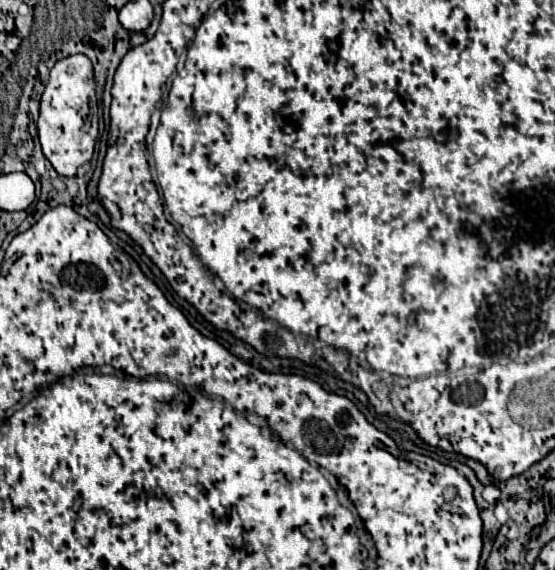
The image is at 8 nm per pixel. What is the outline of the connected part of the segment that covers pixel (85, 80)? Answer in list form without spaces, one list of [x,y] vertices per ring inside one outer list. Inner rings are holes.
[[[74,54],[56,62],[40,100],[40,118],[36,126],[44,156],[60,176],[76,176],[78,168],[88,164],[94,156],[98,116],[92,114],[90,102],[96,102],[96,84],[90,60],[84,54]]]

